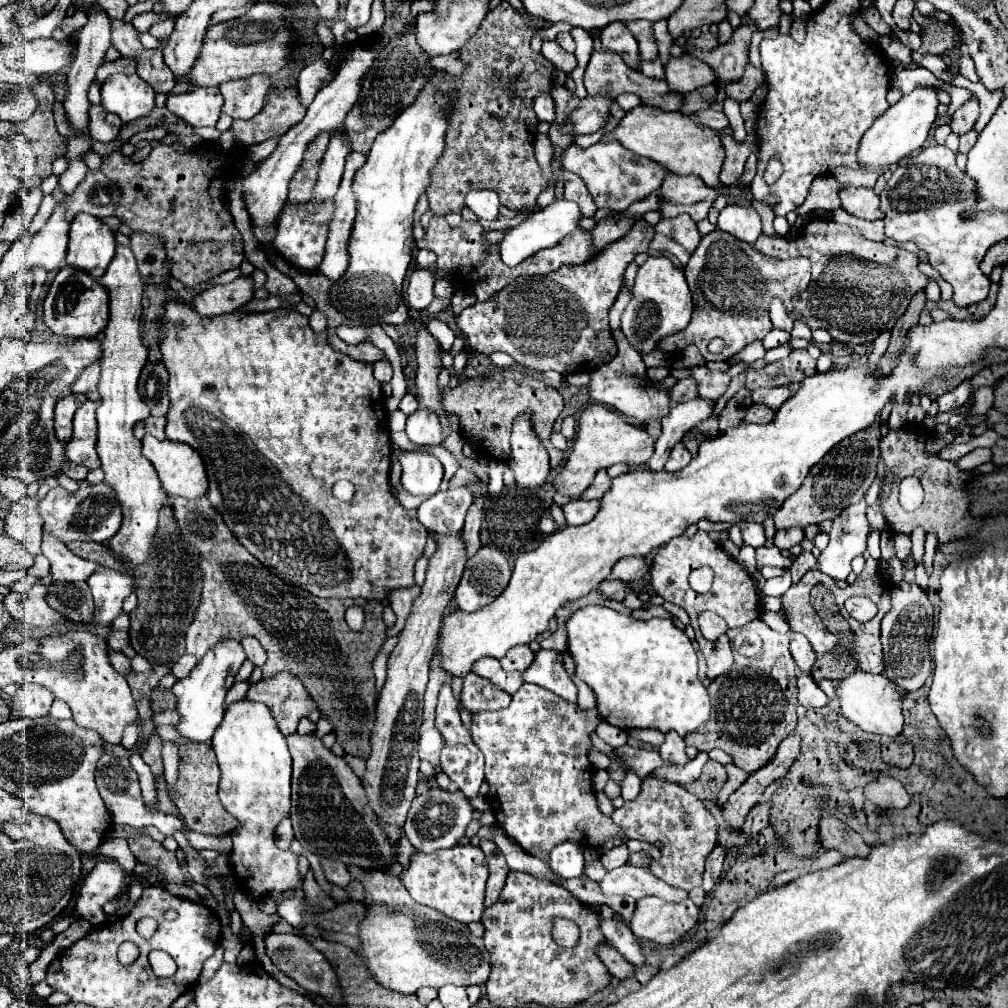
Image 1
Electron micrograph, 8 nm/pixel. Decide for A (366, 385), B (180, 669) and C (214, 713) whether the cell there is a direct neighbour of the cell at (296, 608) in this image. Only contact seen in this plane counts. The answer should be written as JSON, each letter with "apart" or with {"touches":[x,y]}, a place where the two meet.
{"A":{"touches":[272,571]},"B":{"touches":[193,655]},"C":{"touches":[220,643]}}

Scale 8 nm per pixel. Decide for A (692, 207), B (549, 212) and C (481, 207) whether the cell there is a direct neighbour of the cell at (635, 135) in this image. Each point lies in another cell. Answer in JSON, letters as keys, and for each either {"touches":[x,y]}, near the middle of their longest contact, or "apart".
{"A":{"touches":[700,178]},"B":"apart","C":"apart"}

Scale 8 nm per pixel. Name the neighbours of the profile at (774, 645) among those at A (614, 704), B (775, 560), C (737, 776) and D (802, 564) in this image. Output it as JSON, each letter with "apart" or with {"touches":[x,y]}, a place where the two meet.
{"A":{"touches":[710,713]},"B":"apart","C":{"touches":[740,768]},"D":"apart"}

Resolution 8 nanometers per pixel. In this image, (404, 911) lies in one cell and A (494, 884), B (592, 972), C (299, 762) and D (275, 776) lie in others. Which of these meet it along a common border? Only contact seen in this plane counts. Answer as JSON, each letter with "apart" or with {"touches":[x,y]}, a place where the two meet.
{"A":"apart","B":{"touches":[490,961]},"C":{"touches":[377,869]},"D":"apart"}

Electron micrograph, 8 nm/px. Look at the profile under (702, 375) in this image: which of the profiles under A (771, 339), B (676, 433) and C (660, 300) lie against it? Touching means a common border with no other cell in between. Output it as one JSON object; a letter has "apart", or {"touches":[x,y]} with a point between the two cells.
{"A":"apart","B":{"touches":[705,398]},"C":"apart"}

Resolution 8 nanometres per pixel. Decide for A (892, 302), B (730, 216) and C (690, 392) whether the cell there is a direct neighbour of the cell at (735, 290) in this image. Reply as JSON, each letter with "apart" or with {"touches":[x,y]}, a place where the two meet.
{"A":{"touches":[800,256]},"B":{"touches":[734,236]},"C":"apart"}

